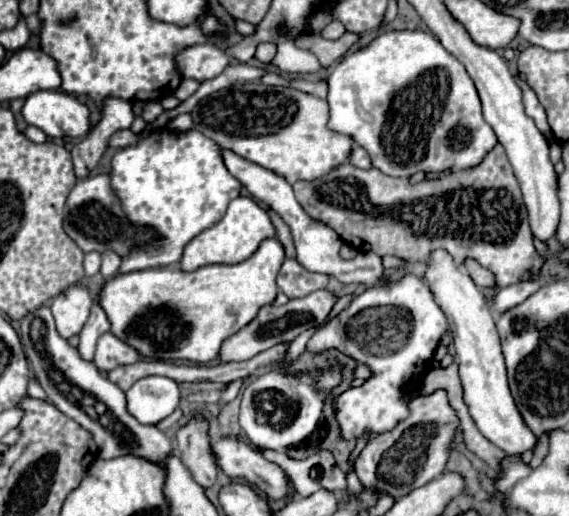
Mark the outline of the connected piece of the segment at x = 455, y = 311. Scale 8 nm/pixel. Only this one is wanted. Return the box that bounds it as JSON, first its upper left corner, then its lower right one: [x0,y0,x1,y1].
[424,248,536,454]

